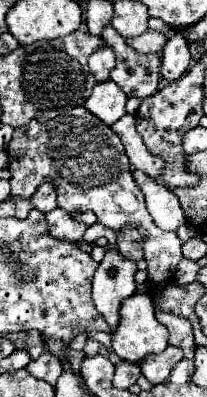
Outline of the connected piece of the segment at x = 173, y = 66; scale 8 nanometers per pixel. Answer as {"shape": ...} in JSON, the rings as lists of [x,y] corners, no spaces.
{"shape":[[[174,36],[166,42],[162,50],[162,78],[176,80],[190,68],[190,50],[188,42],[182,36]]]}

